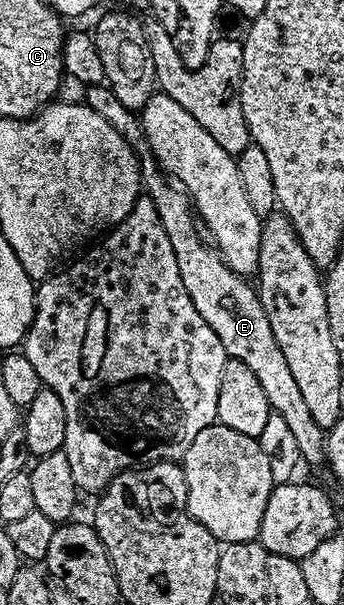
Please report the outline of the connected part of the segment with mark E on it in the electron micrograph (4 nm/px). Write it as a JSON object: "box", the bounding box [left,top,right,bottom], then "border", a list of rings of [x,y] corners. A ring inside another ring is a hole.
{"box":[85,83,327,464],"border":[[[106,83],[88,84],[87,99],[85,101],[121,138],[127,140],[127,145],[135,151],[139,161],[139,171],[141,173],[141,188],[147,197],[157,206],[157,216],[161,218],[161,224],[165,226],[165,234],[169,234],[169,243],[173,245],[173,254],[177,258],[177,270],[181,270],[181,282],[185,290],[189,290],[189,298],[193,298],[193,306],[205,322],[209,322],[209,330],[221,338],[221,346],[225,346],[228,357],[237,362],[245,362],[253,374],[257,374],[257,382],[261,382],[261,388],[265,390],[265,398],[269,398],[272,413],[281,418],[289,425],[289,430],[293,433],[293,438],[297,442],[302,463],[319,464],[324,463],[327,456],[327,445],[325,443],[325,429],[317,426],[313,422],[313,414],[309,414],[309,406],[305,403],[305,398],[301,394],[301,389],[297,387],[297,381],[293,378],[293,373],[289,370],[289,365],[285,363],[285,354],[281,354],[281,346],[277,346],[277,338],[273,338],[273,326],[269,326],[269,314],[265,314],[265,306],[261,306],[261,298],[258,291],[253,287],[252,281],[245,276],[239,276],[223,261],[223,255],[219,253],[218,248],[205,235],[201,227],[201,221],[196,213],[195,205],[191,203],[190,194],[185,191],[176,181],[172,180],[159,163],[155,161],[155,155],[151,153],[149,142],[143,136],[143,125],[140,117],[132,109],[121,106],[121,101],[117,99],[117,94],[108,88]]]}

